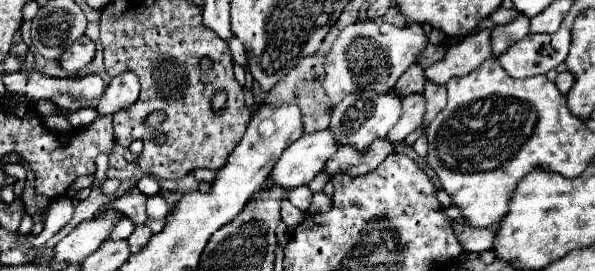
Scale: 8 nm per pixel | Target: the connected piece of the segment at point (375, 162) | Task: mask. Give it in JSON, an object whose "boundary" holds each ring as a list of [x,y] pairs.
{"boundary":[[[380,139],[376,143],[376,147],[372,147],[372,151],[368,151],[368,155],[360,155],[360,153],[352,151],[352,147],[338,147],[338,151],[332,155],[332,159],[326,161],[322,171],[328,177],[334,177],[338,173],[358,177],[368,171],[374,171],[386,159],[386,155],[392,153],[392,149],[394,149],[392,143],[386,143],[386,139]]]}

